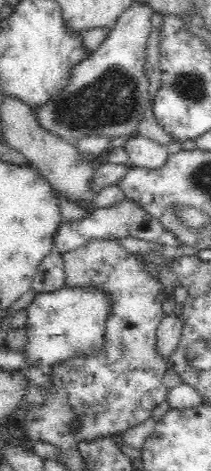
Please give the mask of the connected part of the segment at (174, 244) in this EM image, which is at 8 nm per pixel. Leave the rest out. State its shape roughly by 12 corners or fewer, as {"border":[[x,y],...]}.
{"border":[[133,201],[62,222],[58,253],[94,239],[136,237],[171,252],[182,244]]}

